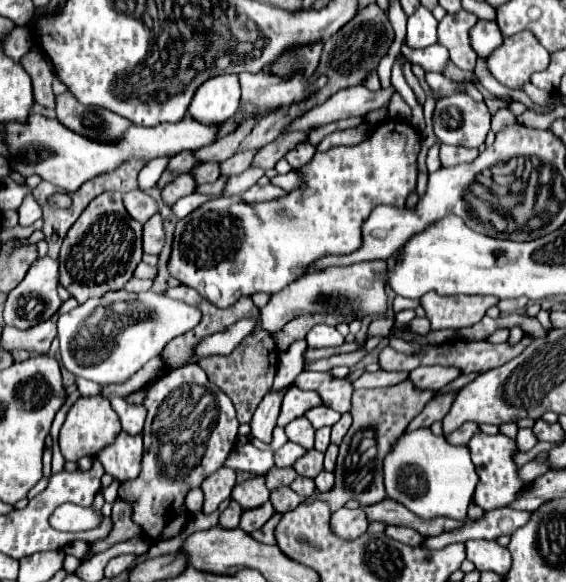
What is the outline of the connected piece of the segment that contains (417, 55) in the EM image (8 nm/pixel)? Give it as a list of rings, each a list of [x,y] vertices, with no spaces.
[[[404,40],[401,46],[401,52],[405,54],[405,58],[411,62],[411,64],[419,64],[425,72],[439,72],[443,74],[447,62],[449,62],[449,54],[443,46],[439,44],[433,44],[433,46],[427,46],[427,48],[409,48]]]

